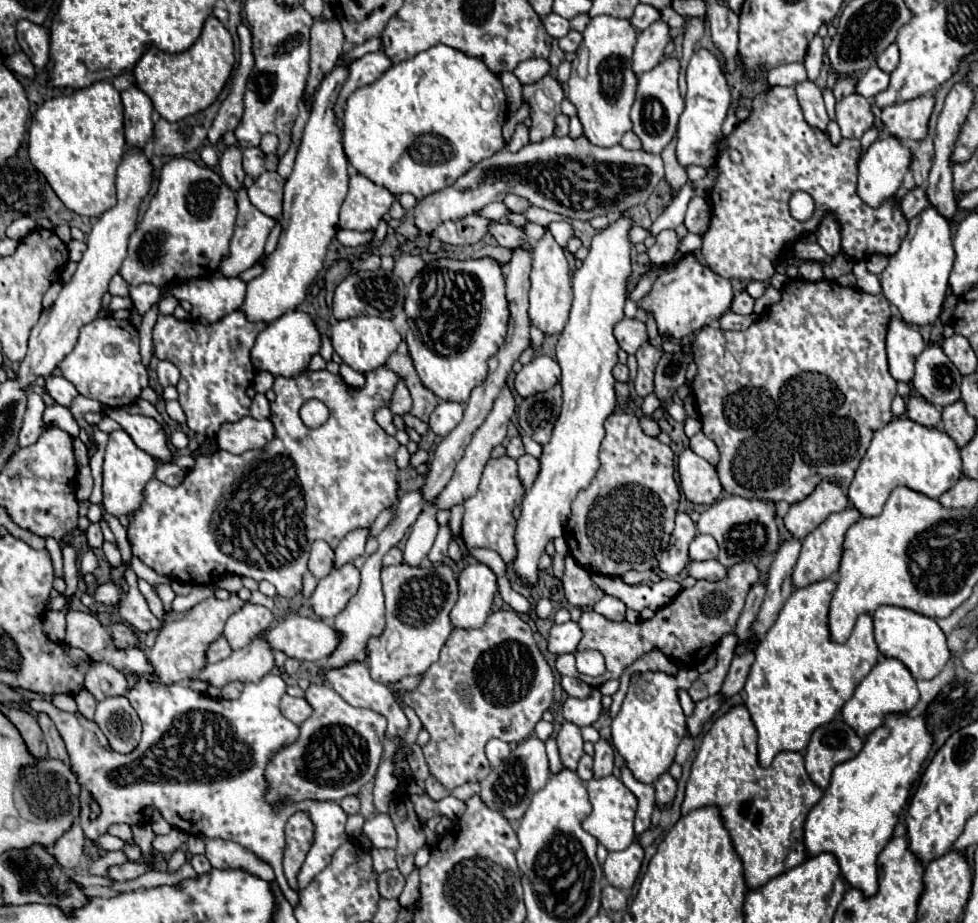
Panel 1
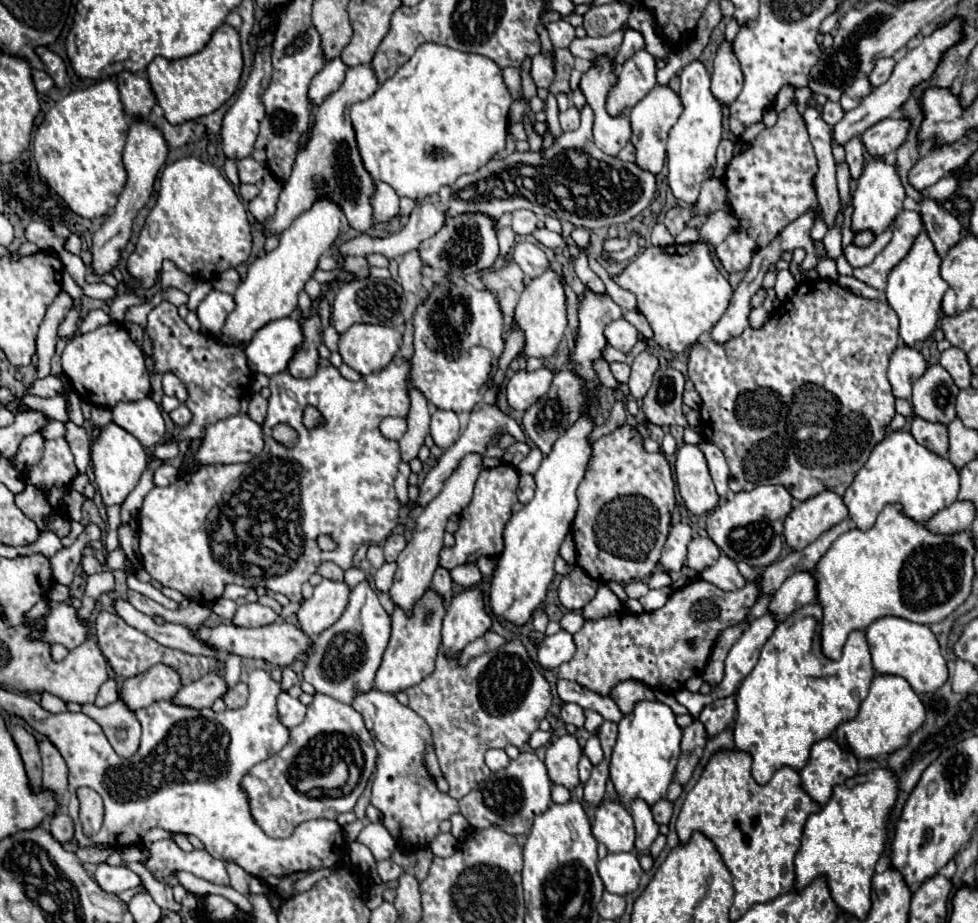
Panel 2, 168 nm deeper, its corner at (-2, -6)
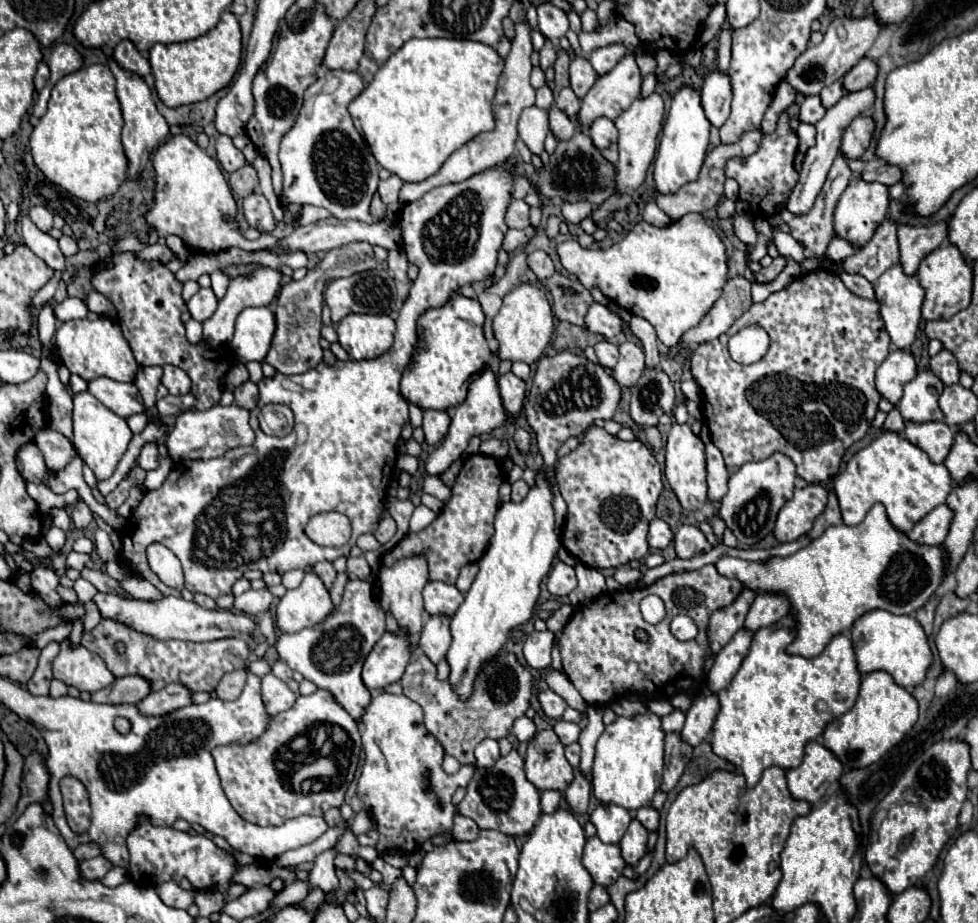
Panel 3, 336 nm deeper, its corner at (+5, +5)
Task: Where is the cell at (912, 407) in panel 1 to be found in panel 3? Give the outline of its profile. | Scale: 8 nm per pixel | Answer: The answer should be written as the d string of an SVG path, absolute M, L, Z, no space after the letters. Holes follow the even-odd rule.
M908 421L904 427L904 437L914 445L920 445L928 453L934 463L942 463L952 447L954 433L946 423L940 421L926 421L926 423L912 423Z

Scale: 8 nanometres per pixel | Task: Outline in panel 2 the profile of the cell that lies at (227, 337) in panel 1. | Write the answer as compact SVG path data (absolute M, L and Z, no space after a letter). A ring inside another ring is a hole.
M161 302L149 312L145 330L153 344L155 372L159 374L173 372L183 380L183 384L189 390L189 398L185 404L193 412L193 420L177 437L172 436L171 439L177 442L187 439L197 440L203 436L205 426L239 414L241 392L249 386L253 378L245 358L245 344L221 346L215 338L203 332L193 332L185 324L185 320L177 314L177 306L173 306L171 302Z

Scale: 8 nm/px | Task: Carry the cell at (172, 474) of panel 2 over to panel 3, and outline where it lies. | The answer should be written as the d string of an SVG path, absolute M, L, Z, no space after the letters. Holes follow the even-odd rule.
M146 443L140 451L140 457L138 457L138 465L144 469L144 471L152 471L160 465L160 455L158 455L158 449L156 449L156 443Z

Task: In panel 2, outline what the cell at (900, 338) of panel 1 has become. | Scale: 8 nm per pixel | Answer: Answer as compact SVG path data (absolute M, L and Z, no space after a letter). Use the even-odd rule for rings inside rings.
M901 344L893 352L889 370L887 370L887 378L893 388L893 396L911 400L911 386L915 380L919 380L919 376L923 376L925 368L927 368L927 362L923 360L921 352Z

